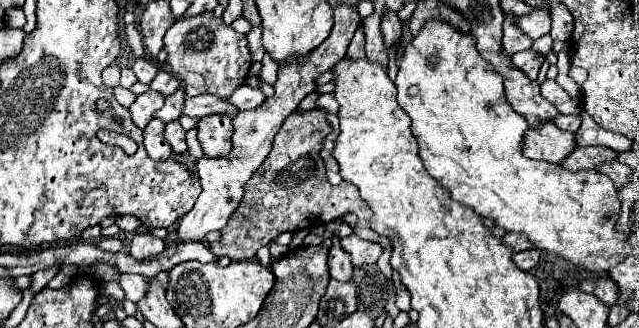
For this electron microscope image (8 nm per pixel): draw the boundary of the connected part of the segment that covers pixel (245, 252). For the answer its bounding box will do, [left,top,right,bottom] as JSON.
[209,108,393,288]

